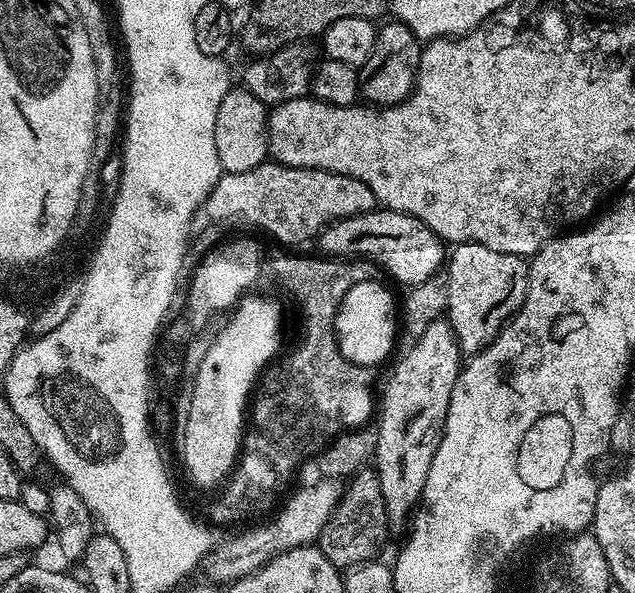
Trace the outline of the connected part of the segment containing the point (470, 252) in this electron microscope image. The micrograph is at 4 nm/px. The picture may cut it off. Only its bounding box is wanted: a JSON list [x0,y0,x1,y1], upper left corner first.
[445,243,529,353]

